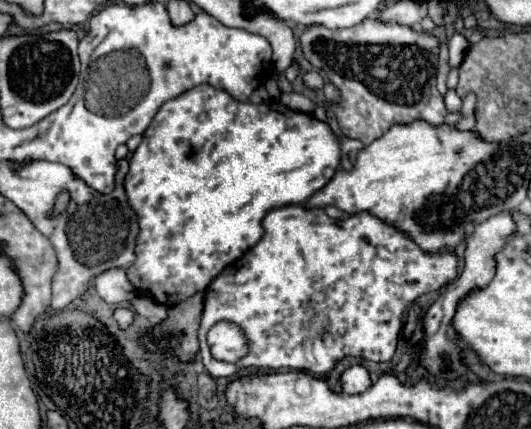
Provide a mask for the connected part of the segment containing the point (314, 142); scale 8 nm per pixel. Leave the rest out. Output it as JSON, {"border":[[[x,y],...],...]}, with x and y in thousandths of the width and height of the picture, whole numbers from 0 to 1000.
{"border":[[[377,196],[373,205],[362,205],[358,214],[347,214],[343,224],[313,238],[298,266],[290,270],[286,289],[279,294],[279,303],[267,317],[267,331],[260,340],[260,354],[249,359],[245,368],[245,392],[241,406],[234,415],[234,443],[241,457],[241,476],[245,485],[256,494],[260,503],[260,550],[256,550],[256,601],[260,601],[260,620],[256,611],[237,625],[237,643],[245,653],[245,662],[252,667],[252,676],[260,685],[279,685],[290,704],[298,709],[335,709],[350,695],[358,695],[369,681],[388,676],[388,667],[437,611],[444,611],[463,583],[471,583],[493,550],[497,550],[497,531],[493,531],[493,508],[501,503],[505,490],[516,485],[531,485],[531,480],[546,480],[546,476],[573,476],[591,448],[599,448],[637,396],[640,387],[640,340],[633,317],[625,312],[621,294],[614,284],[595,280],[588,266],[573,266],[573,261],[554,261],[539,247],[531,247],[520,233],[505,233],[493,242],[471,242],[471,238],[448,238],[441,233],[433,219],[399,205],[392,196]]]}

